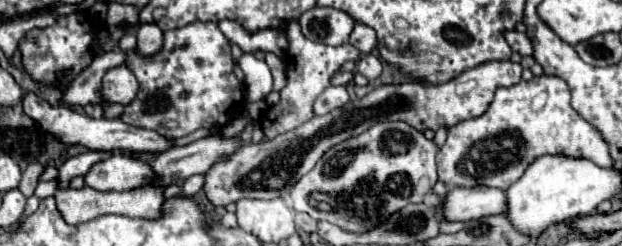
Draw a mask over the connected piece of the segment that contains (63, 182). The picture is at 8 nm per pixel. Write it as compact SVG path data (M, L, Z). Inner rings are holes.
M86 151L86 153L82 153L82 155L70 157L70 159L64 161L64 165L58 169L58 177L56 177L58 187L60 187L60 189L68 189L68 187L70 187L70 181L72 181L74 177L78 177L78 175L84 177L94 163L104 161L104 159L112 157L112 155L114 155L114 151Z

